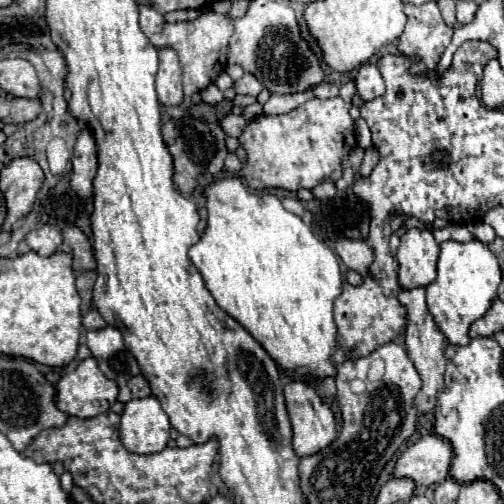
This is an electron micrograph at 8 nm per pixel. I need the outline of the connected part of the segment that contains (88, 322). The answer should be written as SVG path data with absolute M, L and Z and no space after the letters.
M90 307L90 311L84 315L84 319L82 319L82 325L86 327L86 329L102 329L102 327L106 327L106 321L104 321L104 317L98 313L98 309L96 307Z

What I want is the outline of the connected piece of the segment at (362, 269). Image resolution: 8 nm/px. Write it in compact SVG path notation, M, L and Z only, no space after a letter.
M340 239L336 243L336 253L344 261L348 269L358 271L362 277L368 275L368 267L372 263L372 249L364 241L352 241L352 239Z

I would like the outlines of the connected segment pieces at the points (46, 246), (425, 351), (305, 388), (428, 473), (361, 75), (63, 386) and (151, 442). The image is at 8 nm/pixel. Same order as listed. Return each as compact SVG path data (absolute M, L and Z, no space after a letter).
M44 225L40 229L32 229L26 237L26 243L32 251L36 251L38 255L52 255L60 249L62 245L62 233L58 227L52 225Z
M416 287L416 289L400 289L398 293L400 303L406 305L408 309L408 327L406 327L406 351L416 367L416 371L420 373L424 385L420 389L420 393L416 395L414 403L422 413L428 413L434 409L436 405L436 395L438 391L444 389L444 367L446 367L446 359L444 359L444 351L450 345L450 341L444 337L444 333L440 331L440 327L436 325L434 317L428 313L426 307L426 289L424 287Z
M292 379L284 385L284 399L286 399L286 409L288 409L288 417L294 429L294 451L298 457L306 457L306 455L314 455L320 449L328 447L334 437L336 437L336 421L334 421L334 413L328 405L328 401L304 379Z
M426 435L400 455L394 477L412 477L416 485L442 483L450 473L450 463L450 443L440 435Z
M364 63L356 75L356 93L362 101L372 101L384 93L384 81L374 63Z
M94 357L84 359L72 373L62 375L56 391L60 411L86 419L108 411L118 397L116 381L100 373Z
M152 395L126 403L118 431L122 445L140 455L162 451L170 439L168 415Z

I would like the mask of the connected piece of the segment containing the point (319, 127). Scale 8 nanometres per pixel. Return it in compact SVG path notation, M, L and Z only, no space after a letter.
M312 97L284 115L260 115L252 119L252 123L248 123L244 133L238 137L242 147L248 151L248 159L242 167L246 183L252 189L280 187L294 193L302 187L316 187L324 177L334 181L340 179L342 159L356 147L354 119L348 111L350 103L340 97Z

